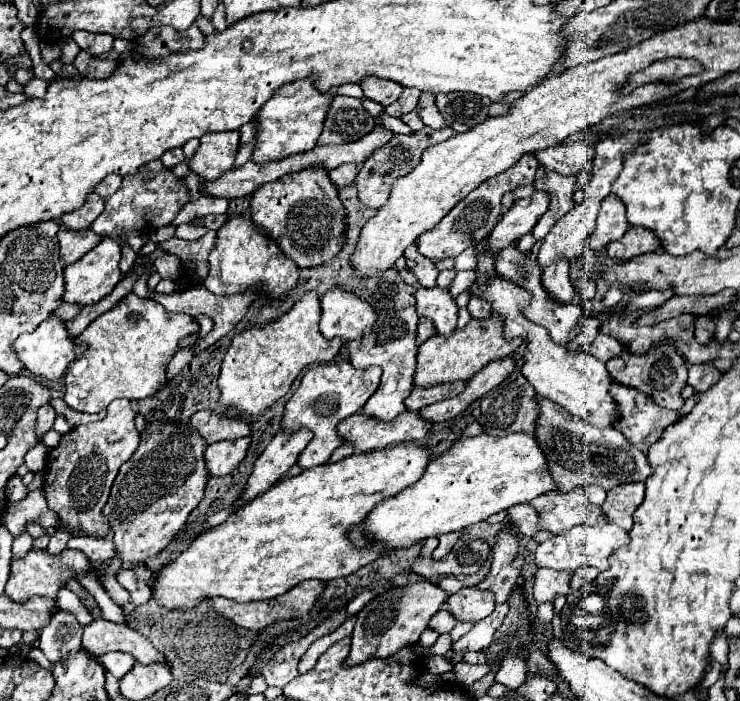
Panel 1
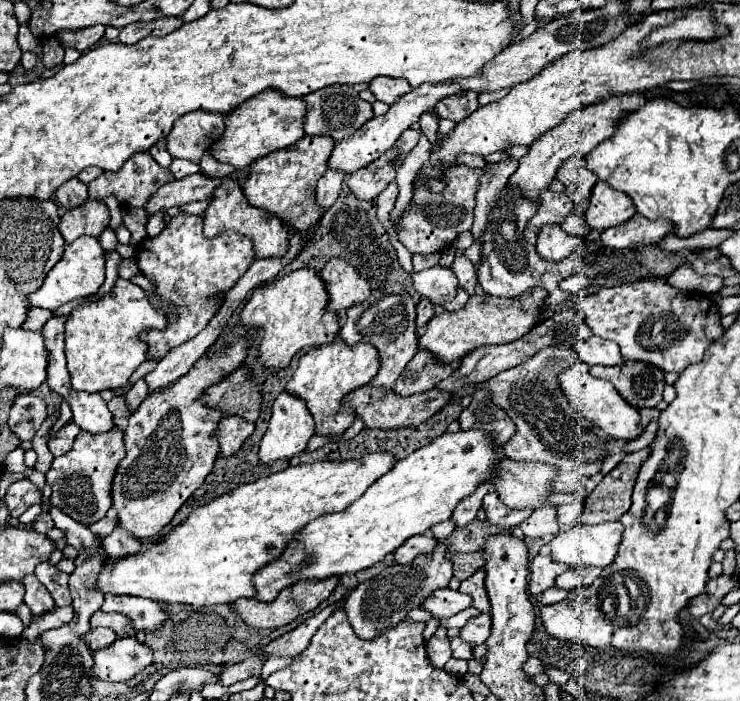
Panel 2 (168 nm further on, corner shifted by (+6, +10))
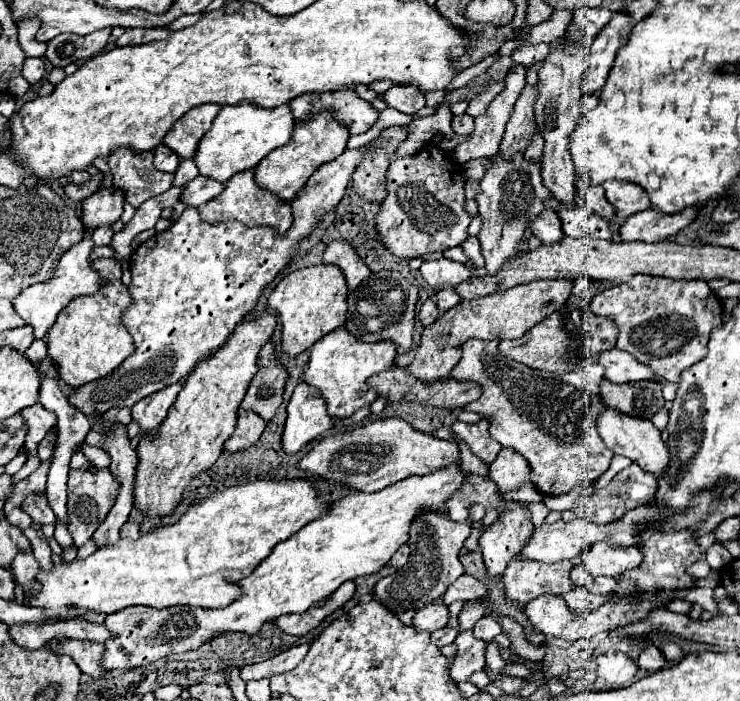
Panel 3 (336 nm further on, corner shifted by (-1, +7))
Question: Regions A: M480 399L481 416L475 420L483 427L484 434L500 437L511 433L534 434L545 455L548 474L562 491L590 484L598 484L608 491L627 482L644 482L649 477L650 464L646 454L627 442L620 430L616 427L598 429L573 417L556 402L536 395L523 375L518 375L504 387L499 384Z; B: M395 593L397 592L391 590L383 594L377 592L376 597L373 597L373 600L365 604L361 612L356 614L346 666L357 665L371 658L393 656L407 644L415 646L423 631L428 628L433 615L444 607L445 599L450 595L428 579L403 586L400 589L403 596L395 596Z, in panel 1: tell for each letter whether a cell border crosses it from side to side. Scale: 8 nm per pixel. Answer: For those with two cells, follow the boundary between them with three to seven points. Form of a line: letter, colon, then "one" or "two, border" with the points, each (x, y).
A: two, border (536, 395), (534, 402), (537, 406), (537, 414), (533, 422), (534, 433)
B: one

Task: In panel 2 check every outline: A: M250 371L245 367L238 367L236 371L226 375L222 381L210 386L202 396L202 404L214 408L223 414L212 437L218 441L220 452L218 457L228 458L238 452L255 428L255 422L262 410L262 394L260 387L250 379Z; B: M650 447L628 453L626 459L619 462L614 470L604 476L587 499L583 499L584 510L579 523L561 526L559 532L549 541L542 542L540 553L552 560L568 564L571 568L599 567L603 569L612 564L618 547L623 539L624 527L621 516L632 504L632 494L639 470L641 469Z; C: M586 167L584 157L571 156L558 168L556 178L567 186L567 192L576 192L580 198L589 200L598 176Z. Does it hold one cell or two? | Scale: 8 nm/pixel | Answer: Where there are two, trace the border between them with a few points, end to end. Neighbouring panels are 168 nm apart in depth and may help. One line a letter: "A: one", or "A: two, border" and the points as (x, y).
A: two, border (223, 417), (225, 415), (239, 415), (245, 420), (254, 423)
B: two, border (619, 521), (610, 520), (591, 524), (579, 522)
C: one

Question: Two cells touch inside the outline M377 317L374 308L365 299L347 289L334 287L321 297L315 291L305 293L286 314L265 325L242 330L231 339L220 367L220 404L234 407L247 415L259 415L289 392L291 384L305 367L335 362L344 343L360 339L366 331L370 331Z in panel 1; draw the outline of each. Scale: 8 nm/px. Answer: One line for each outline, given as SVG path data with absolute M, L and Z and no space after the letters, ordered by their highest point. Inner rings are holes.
M331 288L320 299L320 331L325 338L338 337L344 343L360 339L377 321L374 308L347 289Z
M309 291L293 303L289 312L276 320L236 334L220 367L220 404L257 416L289 392L291 384L305 367L335 362L344 342L341 338L330 339L321 334L321 313L319 295Z

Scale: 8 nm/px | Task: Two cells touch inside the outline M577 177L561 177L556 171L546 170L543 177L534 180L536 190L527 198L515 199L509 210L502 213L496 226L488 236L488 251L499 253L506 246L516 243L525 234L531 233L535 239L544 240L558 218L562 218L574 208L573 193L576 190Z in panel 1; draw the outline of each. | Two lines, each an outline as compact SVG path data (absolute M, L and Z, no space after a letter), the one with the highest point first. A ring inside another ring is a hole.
M546 170L543 177L534 180L534 187L547 192L550 204L547 212L539 218L537 224L530 232L535 239L544 240L558 218L562 218L569 210L574 208L573 193L576 190L577 177L561 177L556 171Z
M534 190L527 198L515 199L509 210L502 213L496 226L488 236L488 251L499 253L506 246L516 243L529 234L547 212L550 198L547 192Z

